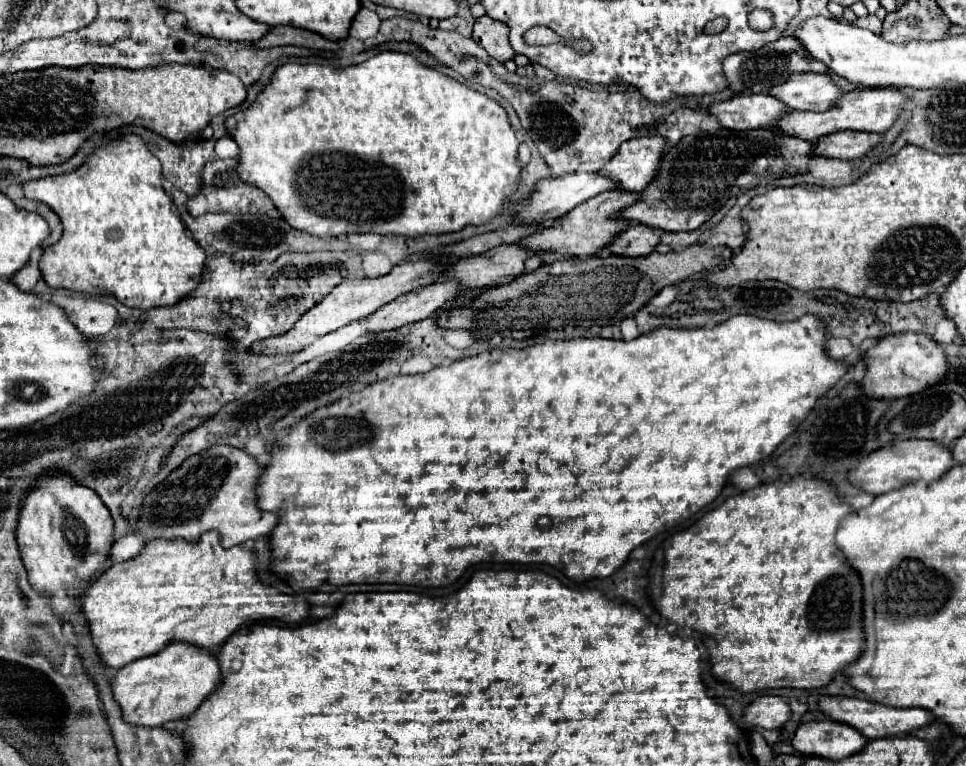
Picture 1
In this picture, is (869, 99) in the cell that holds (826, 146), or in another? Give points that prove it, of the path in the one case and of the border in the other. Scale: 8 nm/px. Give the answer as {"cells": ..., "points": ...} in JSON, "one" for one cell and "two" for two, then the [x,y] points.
{"cells":"two","points":[[815,143],[822,136],[827,136],[828,134],[832,134],[832,132],[839,131],[864,131],[878,133],[882,135]]}

